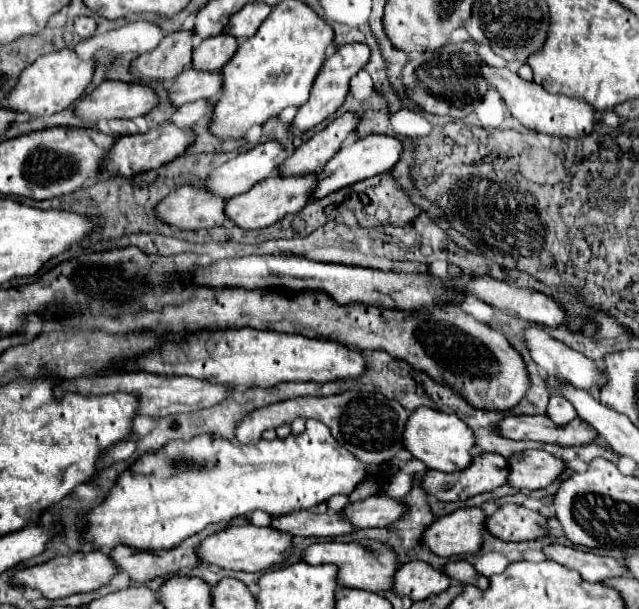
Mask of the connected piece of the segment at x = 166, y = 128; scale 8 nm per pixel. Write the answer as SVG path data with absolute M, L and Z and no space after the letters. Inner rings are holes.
M167 120L161 126L149 130L147 134L119 136L117 142L115 142L115 146L113 146L113 150L109 152L105 168L109 172L117 172L119 176L131 178L131 176L135 176L139 172L153 170L153 168L169 164L171 160L175 160L177 156L181 156L195 140L197 140L197 134L193 132L193 128L179 128L177 124L173 124L171 120Z

